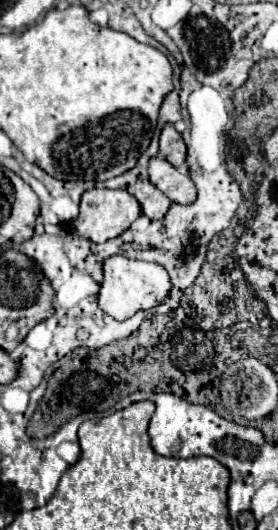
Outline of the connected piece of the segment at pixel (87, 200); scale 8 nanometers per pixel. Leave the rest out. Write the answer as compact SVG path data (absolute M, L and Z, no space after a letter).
M90 188L80 198L80 214L74 220L76 232L92 242L106 242L108 238L120 236L130 224L140 216L138 200L126 190L110 190L110 188Z

